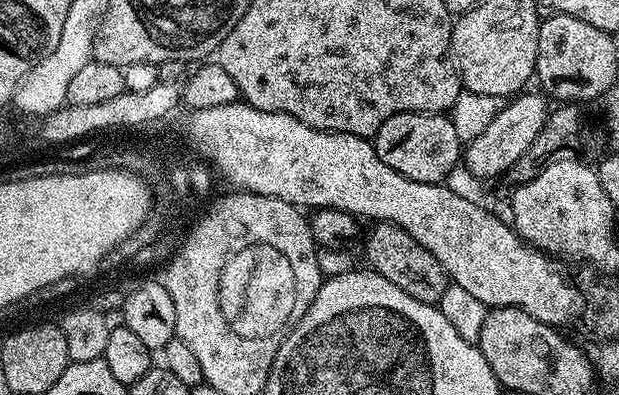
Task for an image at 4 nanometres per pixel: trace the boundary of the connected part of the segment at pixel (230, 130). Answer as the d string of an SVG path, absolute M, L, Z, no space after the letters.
M236 101L229 105L217 105L213 109L191 111L188 116L187 139L196 148L191 147L194 148L216 172L219 170L229 182L236 183L236 185L239 186L236 188L242 189L244 192L252 195L268 195L274 199L291 203L300 209L308 209L307 207L311 207L310 209L344 211L345 213L358 217L360 220L371 219L370 221L378 221L380 223L395 223L401 229L405 229L405 233L409 233L409 237L413 237L413 241L425 245L425 249L429 249L429 253L433 253L433 257L437 257L437 261L443 266L443 271L446 273L448 280L450 280L455 287L465 289L465 293L470 293L472 297L477 297L477 301L481 301L484 308L519 307L525 313L529 313L529 317L537 317L537 321L548 323L549 326L556 329L563 329L566 323L577 322L587 311L587 299L583 296L582 289L579 288L577 284L570 283L570 281L567 280L566 273L559 268L562 266L560 266L552 256L543 254L543 252L531 246L530 243L520 239L519 234L513 230L512 224L506 223L505 221L497 221L497 217L493 217L493 213L488 211L482 202L474 203L473 200L466 199L465 196L458 195L455 191L450 191L447 185L443 183L422 183L421 181L413 181L409 177L397 173L397 169L389 169L389 165L385 165L385 161L381 161L381 157L377 157L377 149L370 138L362 135L350 135L349 133L337 133L336 131L318 131L309 125L305 125L301 121L297 121L297 117L293 117L292 115L269 113L261 109L253 109L249 104L242 101Z

